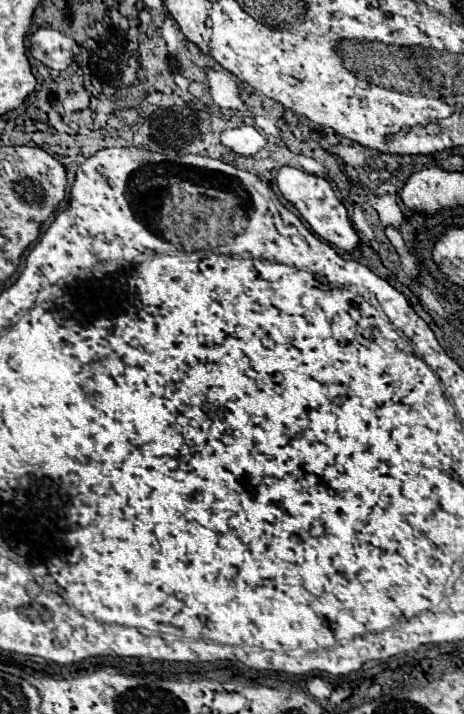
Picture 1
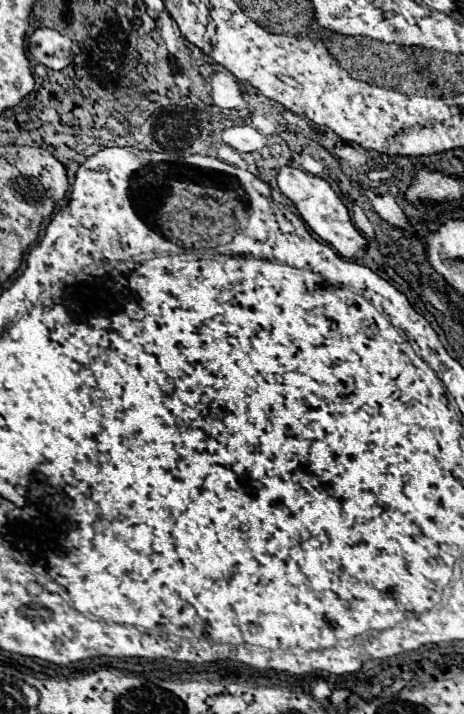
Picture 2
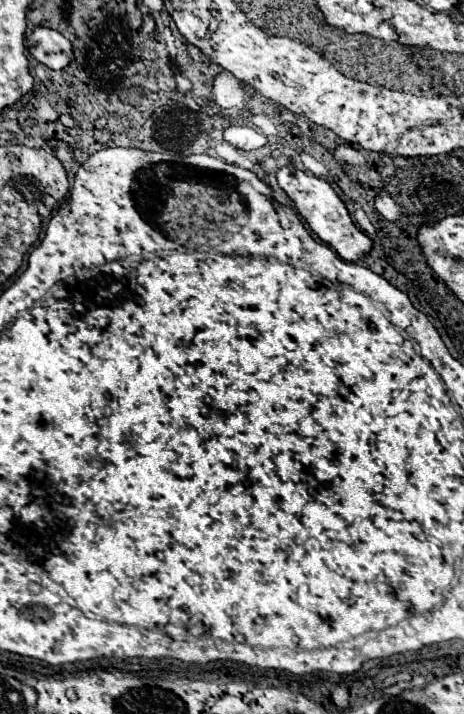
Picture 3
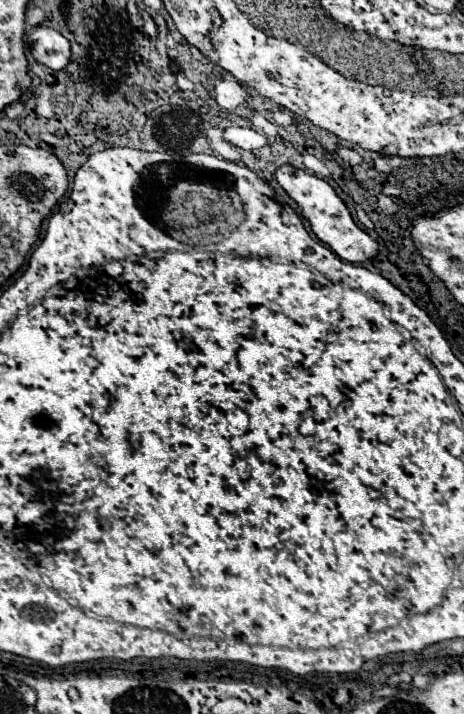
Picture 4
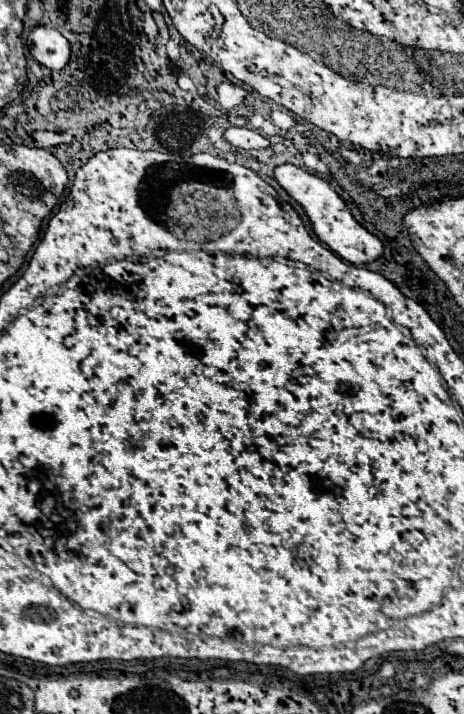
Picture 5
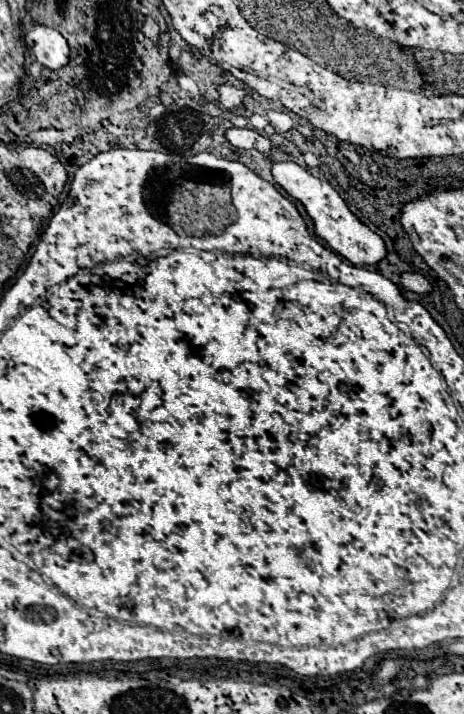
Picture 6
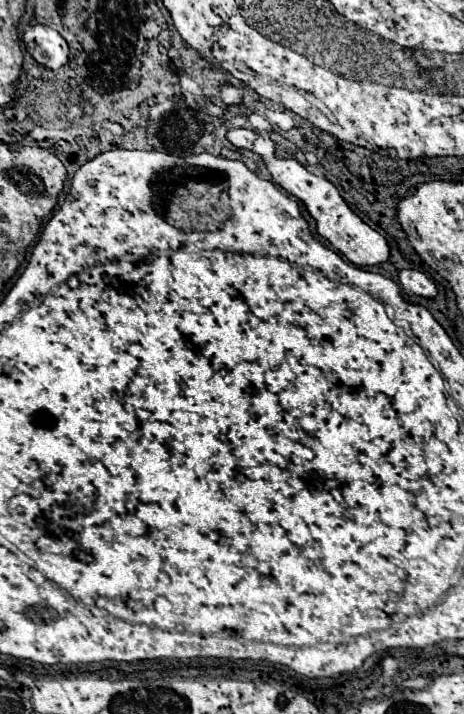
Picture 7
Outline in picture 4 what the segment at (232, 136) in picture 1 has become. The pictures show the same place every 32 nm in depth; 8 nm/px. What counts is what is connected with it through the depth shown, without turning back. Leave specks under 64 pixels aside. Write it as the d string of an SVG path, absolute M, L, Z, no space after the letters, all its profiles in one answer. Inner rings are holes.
M230 126L224 130L224 140L228 140L230 144L244 148L244 150L252 150L252 148L262 148L268 144L268 140L258 134L252 128L240 128L240 126Z

